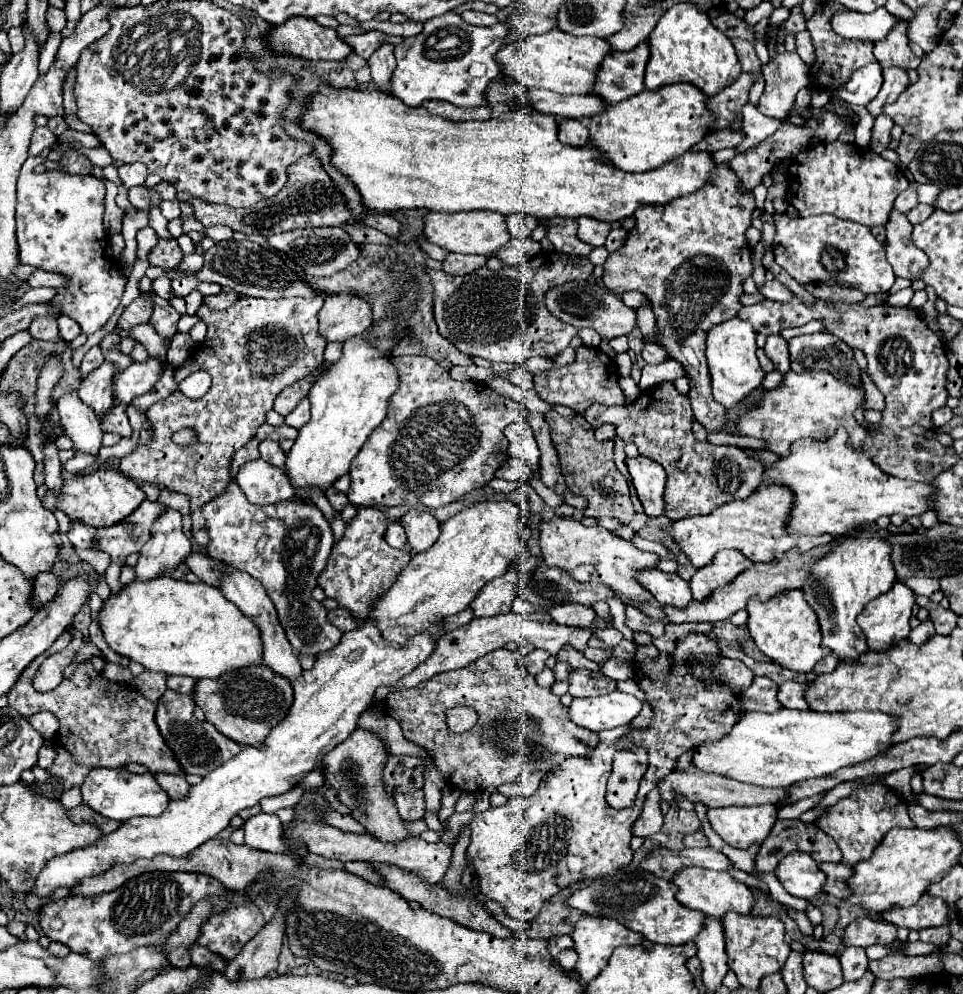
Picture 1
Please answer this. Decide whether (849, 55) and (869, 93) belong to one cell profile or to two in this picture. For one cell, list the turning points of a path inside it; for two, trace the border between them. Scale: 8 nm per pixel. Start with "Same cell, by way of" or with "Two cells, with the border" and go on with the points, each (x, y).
Two cells, with the border (831, 93), (835, 89), (838, 89), (841, 85), (848, 83), (849, 77), (852, 77), (852, 74), (857, 69), (870, 65), (871, 63), (877, 62)

